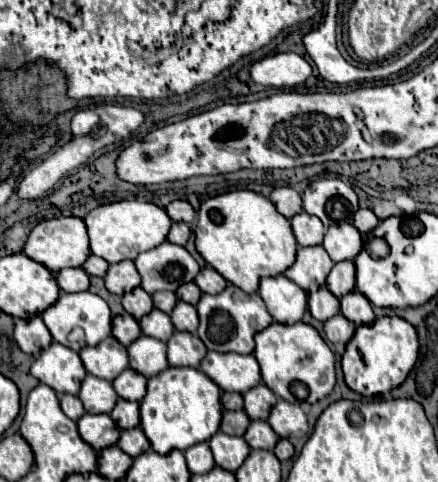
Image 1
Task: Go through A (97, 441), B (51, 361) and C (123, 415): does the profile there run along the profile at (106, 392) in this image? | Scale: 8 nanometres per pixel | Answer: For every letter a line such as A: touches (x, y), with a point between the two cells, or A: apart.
A: touches (97, 414)
B: touches (81, 383)
C: touches (114, 405)

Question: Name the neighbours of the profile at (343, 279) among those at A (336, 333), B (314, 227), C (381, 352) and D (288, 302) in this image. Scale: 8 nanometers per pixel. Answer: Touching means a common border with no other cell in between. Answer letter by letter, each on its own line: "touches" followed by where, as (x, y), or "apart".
A: apart
B: apart
C: apart
D: apart

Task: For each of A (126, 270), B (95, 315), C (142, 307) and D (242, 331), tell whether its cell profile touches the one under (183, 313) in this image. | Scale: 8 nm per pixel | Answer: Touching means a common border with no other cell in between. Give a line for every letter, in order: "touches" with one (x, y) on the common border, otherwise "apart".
A: apart
B: apart
C: apart
D: touches (198, 318)

